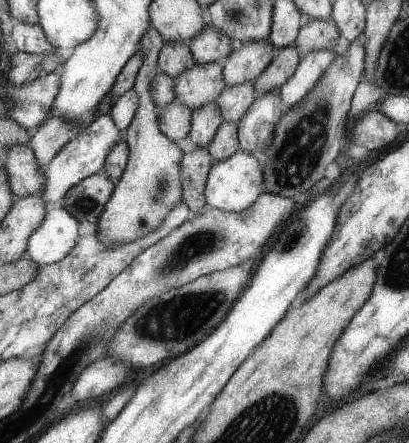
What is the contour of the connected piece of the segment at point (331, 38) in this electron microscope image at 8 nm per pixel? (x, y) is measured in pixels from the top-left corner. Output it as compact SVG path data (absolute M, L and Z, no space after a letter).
M310 18L307 24L302 26L293 45L303 58L308 52L314 50L336 52L338 39L340 39L340 32L333 20L327 22Z

